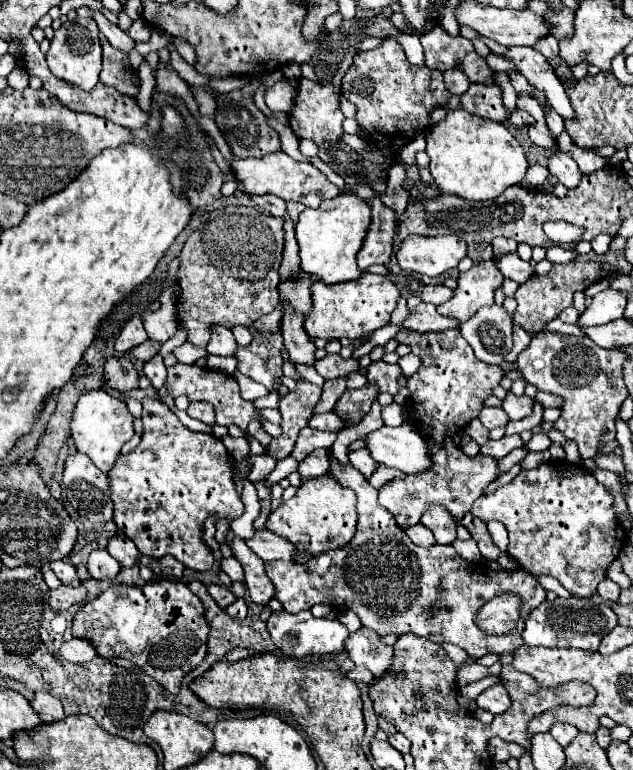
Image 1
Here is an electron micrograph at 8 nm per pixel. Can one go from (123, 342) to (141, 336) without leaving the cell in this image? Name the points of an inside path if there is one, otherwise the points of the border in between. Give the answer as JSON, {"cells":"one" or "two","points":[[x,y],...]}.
{"cells":"one","points":[[131,336]]}

